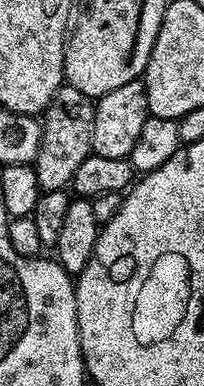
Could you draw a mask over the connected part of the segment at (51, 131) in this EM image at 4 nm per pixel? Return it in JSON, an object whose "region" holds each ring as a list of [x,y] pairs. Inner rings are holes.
{"region":[[[62,86],[42,113],[42,142],[34,165],[38,182],[44,190],[64,190],[74,178],[74,170],[82,166],[86,157],[93,155],[92,135],[96,105],[93,97],[82,94],[82,90]]]}

